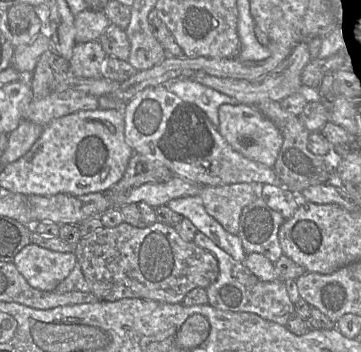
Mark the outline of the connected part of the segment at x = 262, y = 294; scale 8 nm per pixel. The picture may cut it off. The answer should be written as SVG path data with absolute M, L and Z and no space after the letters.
M197 231L193 242L211 252L219 265L216 281L206 288L208 304L219 310L250 312L280 325L287 324L289 317L294 313L294 303L288 296L283 280L276 279L270 282L260 280L244 263L235 260L200 231Z

